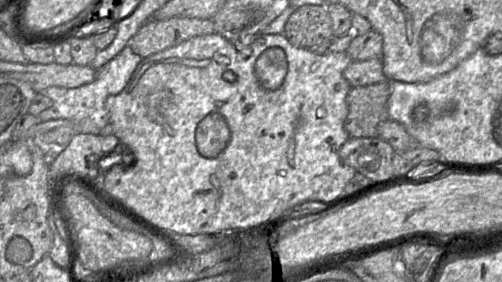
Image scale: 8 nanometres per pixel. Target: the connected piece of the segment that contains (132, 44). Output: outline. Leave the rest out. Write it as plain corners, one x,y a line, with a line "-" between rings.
194,17
150,19
129,40
128,46
135,54
146,58
189,38
214,32
214,23
211,19

